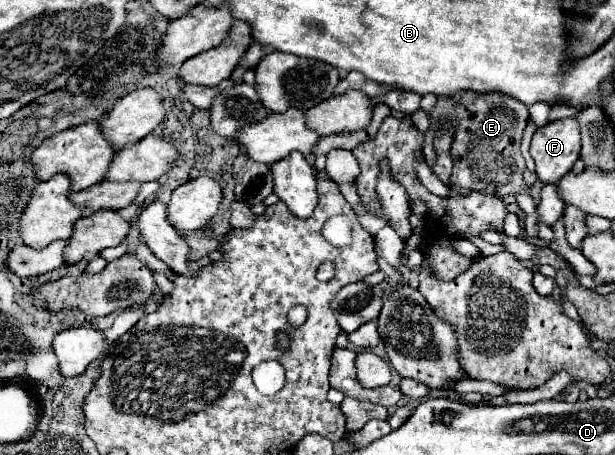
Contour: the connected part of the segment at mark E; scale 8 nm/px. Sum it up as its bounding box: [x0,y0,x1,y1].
[424,90,528,198]

